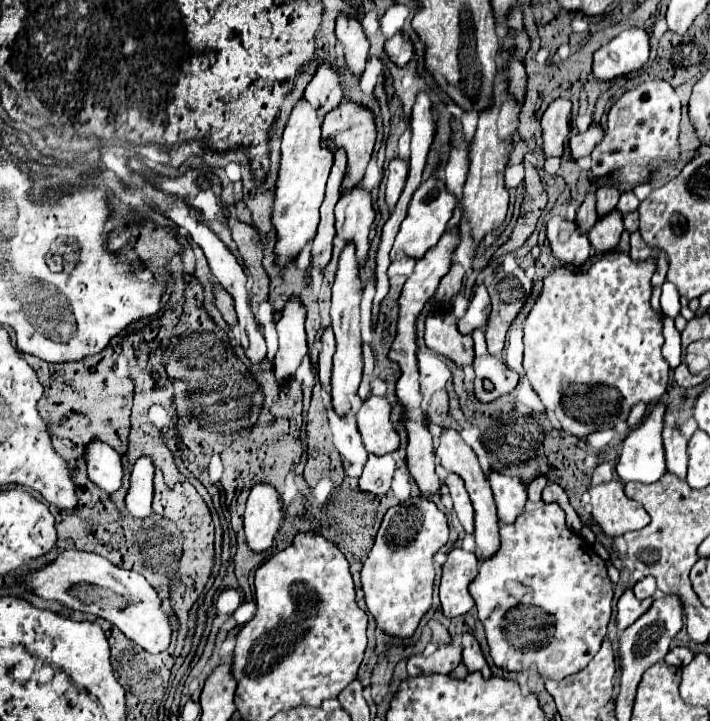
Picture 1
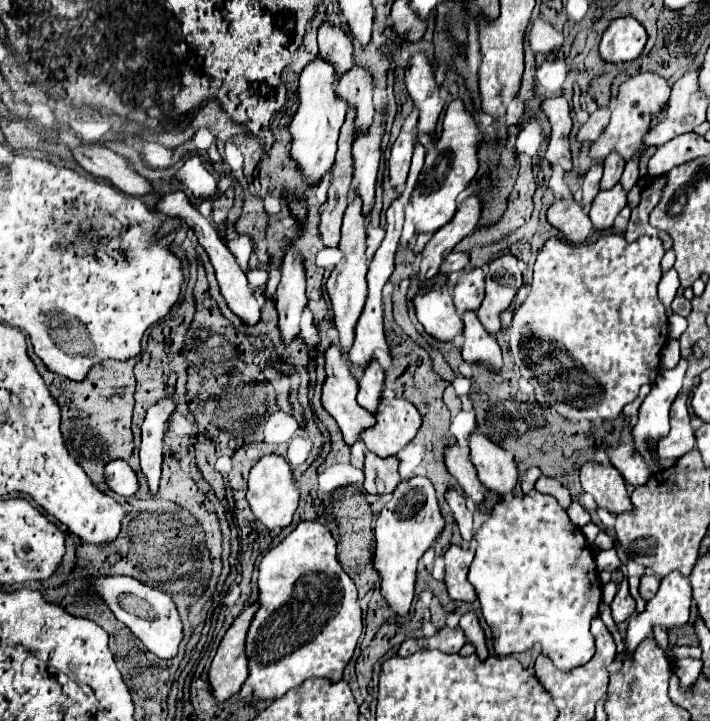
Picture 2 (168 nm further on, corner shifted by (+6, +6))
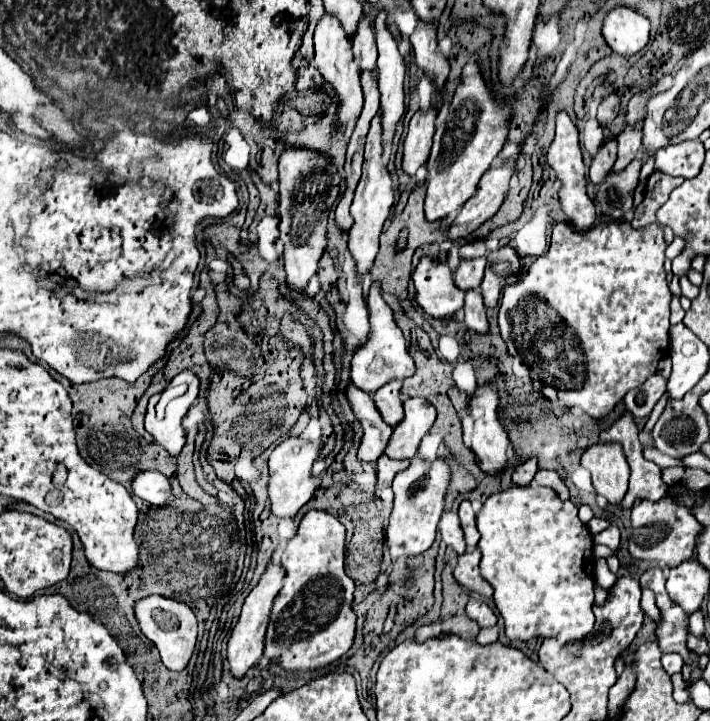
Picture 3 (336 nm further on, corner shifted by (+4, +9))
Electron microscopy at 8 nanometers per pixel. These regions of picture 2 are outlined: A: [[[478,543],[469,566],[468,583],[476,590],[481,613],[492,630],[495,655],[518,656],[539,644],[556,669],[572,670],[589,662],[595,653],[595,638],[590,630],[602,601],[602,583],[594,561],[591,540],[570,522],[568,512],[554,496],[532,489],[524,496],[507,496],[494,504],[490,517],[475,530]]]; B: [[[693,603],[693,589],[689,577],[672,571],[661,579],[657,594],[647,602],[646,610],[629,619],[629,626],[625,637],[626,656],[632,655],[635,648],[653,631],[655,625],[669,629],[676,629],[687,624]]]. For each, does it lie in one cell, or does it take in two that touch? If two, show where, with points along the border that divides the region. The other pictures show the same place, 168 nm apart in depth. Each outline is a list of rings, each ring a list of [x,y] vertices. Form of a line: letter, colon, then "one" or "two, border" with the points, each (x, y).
A: one
B: one

